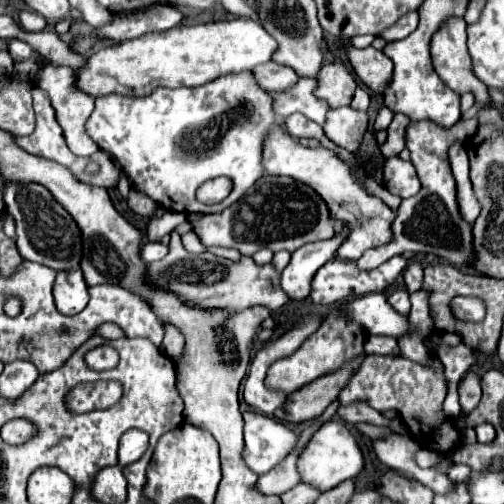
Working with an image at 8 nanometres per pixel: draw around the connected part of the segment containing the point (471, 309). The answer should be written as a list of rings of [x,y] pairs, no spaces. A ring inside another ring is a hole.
[[[454,297],[450,303],[450,311],[460,321],[470,321],[470,323],[480,323],[486,315],[482,301],[476,297]]]

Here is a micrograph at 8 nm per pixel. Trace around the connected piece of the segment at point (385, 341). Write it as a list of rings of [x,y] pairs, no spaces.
[[[370,335],[364,345],[366,353],[378,353],[378,355],[390,355],[390,357],[400,357],[398,341],[394,337],[380,337],[380,335]]]

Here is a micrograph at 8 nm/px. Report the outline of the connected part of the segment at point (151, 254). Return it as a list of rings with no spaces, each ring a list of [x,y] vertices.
[[[144,243],[144,245],[142,245],[142,259],[144,259],[146,263],[160,261],[168,251],[170,251],[170,247],[164,245],[164,243]]]

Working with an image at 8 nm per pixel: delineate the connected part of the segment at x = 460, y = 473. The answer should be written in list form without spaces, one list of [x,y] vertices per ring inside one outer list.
[[[450,465],[448,471],[446,471],[446,475],[448,475],[454,483],[466,481],[466,479],[470,477],[470,473],[472,473],[472,471],[470,471],[466,465]]]

